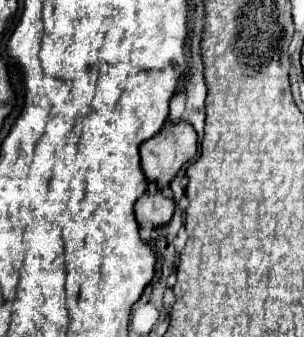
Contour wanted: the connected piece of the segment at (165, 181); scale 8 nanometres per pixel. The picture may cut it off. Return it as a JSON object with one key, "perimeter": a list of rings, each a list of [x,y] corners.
{"perimeter":[[[164,123],[158,135],[140,145],[140,165],[148,183],[158,181],[162,193],[180,167],[196,155],[196,131],[188,123]]]}

